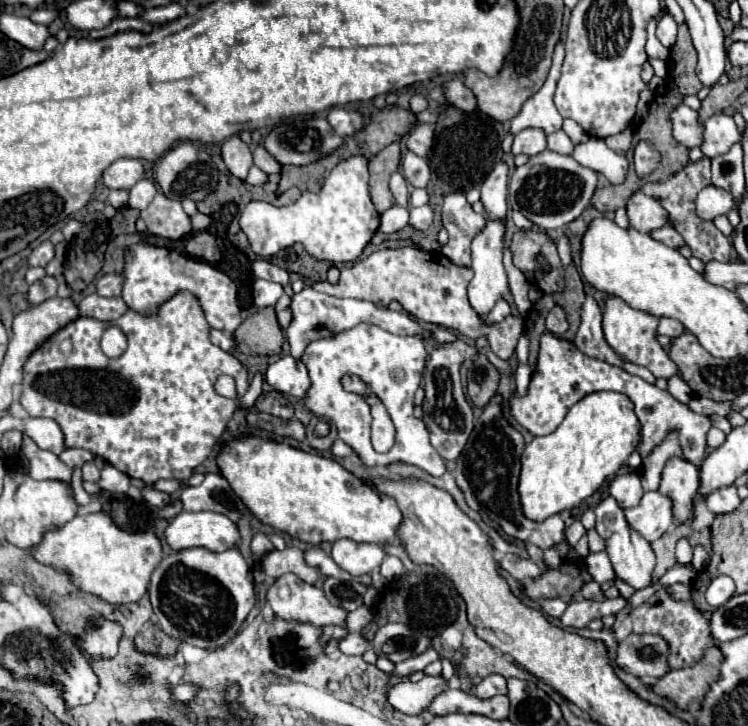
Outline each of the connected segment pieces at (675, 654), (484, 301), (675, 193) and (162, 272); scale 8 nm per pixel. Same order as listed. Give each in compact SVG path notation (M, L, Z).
M662 588L648 602L636 608L630 614L630 618L632 618L636 634L646 634L646 632L660 634L668 642L670 646L668 662L672 668L690 668L704 658L704 650L710 640L710 622L704 620L702 612L692 602L676 602Z
M488 220L486 228L482 234L478 234L474 240L472 240L472 270L474 270L474 278L470 280L468 284L468 300L470 300L470 306L478 312L478 316L486 316L496 300L504 298L510 288L508 288L508 276L506 276L506 270L504 270L504 264L502 264L502 240L504 240L504 222L494 222L494 220Z
M702 158L698 162L692 162L688 164L686 168L682 168L678 174L670 176L668 180L664 182L648 182L642 186L642 192L646 196L658 196L658 202L668 210L670 214L670 224L684 236L686 244L690 246L692 250L692 256L696 256L698 260L702 260L704 264L706 262L712 262L712 260L718 260L718 262L728 262L730 256L732 256L732 242L712 224L712 222L706 222L702 218L698 218L696 214L696 206L694 206L694 200L696 200L696 194L710 184L710 158Z
M134 244L128 248L122 298L134 312L142 316L154 316L158 308L180 290L188 290L198 298L210 328L234 334L234 330L240 326L242 316L240 316L240 306L236 296L238 290L236 284L224 272L212 268L202 260L186 258L168 248L158 248L150 244Z

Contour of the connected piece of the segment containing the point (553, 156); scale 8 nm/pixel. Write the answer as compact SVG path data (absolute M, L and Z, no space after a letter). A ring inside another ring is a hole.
M544 150L532 156L524 166L516 168L510 176L508 206L512 210L520 210L528 220L544 230L562 228L584 212L584 208L590 204L596 184L598 174L594 170L578 164L572 156Z

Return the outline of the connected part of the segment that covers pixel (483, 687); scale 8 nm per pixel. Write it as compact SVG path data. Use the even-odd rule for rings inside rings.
M490 674L476 686L478 698L492 698L496 694L506 694L506 678L500 674Z

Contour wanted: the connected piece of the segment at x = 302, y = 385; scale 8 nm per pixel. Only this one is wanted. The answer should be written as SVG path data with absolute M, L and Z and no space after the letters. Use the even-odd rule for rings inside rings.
M284 356L274 364L270 364L264 378L274 390L288 396L296 396L300 400L306 396L310 388L306 366L300 360L294 360L292 356Z

